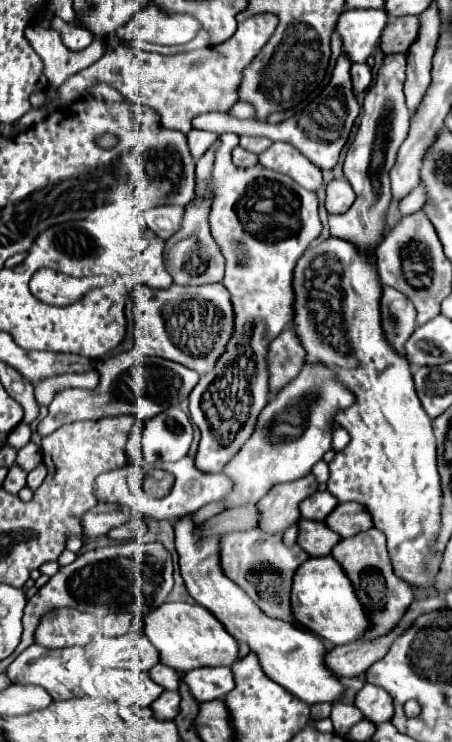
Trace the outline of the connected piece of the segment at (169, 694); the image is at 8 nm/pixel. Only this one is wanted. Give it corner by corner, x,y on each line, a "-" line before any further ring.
163,691
159,695
159,699
155,699
151,703
155,719
165,719
165,721
175,719
175,715
179,713
179,701
181,701
181,697
177,691

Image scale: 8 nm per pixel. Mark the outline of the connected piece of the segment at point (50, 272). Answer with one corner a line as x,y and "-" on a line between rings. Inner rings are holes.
41,267
31,277
31,293
47,305
71,305
77,303
91,289
105,285
105,277
71,277
49,267

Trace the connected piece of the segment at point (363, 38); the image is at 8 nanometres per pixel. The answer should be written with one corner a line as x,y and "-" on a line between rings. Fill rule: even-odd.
383,9
343,11
335,25
343,55
349,55
351,63
365,63
375,51
385,25
387,13

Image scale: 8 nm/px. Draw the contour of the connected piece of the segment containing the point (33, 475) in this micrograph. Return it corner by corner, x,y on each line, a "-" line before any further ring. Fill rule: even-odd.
43,463
37,465
37,469
29,471
29,487
39,487
47,475
47,467

